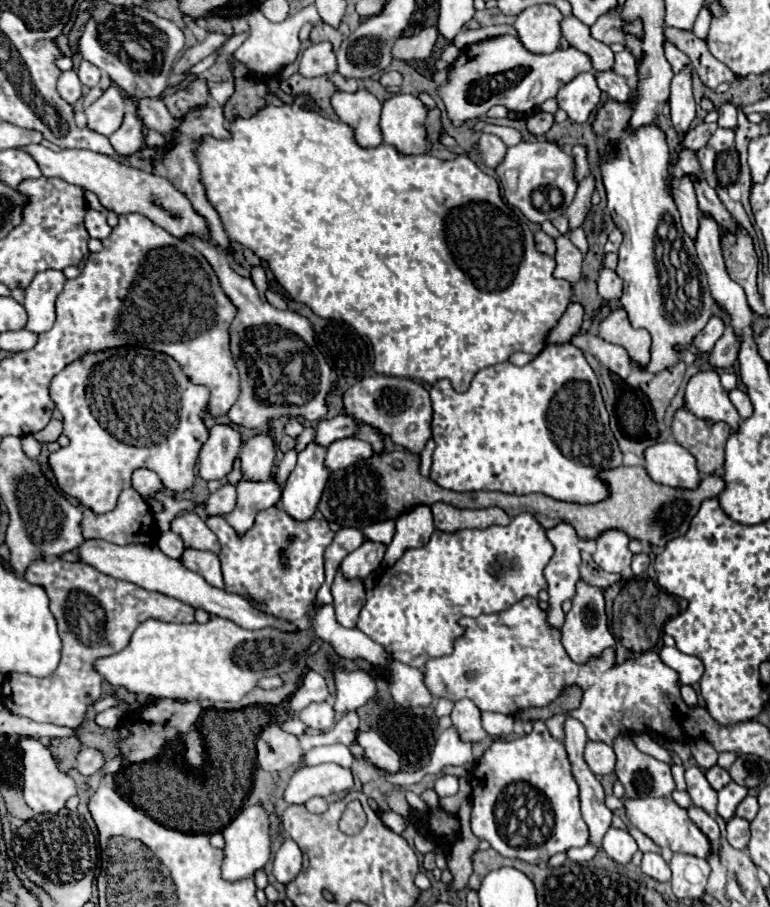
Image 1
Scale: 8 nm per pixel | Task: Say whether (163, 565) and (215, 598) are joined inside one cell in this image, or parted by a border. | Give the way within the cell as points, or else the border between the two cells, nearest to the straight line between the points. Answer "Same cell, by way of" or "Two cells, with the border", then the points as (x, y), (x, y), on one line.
Same cell, by way of (184, 588)

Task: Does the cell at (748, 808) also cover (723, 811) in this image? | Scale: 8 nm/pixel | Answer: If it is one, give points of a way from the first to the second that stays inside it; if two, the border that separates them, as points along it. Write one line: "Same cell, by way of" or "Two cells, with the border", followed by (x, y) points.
Two cells, with the border (736, 816), (737, 806), (750, 794)

